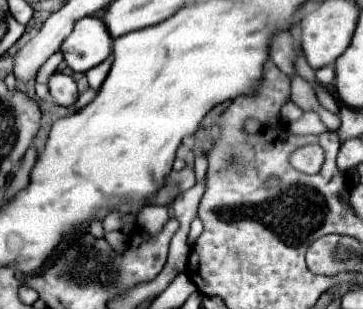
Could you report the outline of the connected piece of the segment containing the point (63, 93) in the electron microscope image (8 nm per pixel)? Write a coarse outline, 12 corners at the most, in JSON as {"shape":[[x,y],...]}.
{"shape":[[53,73],[49,91],[53,101],[75,107],[77,83],[67,73]]}

